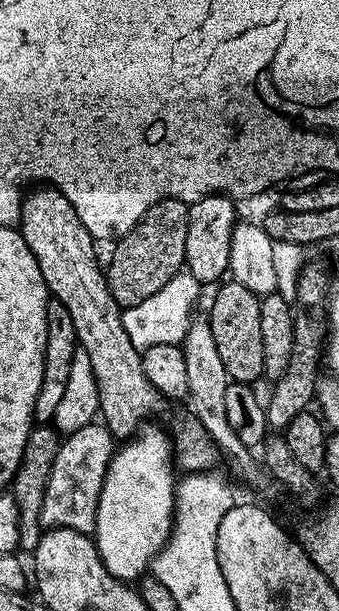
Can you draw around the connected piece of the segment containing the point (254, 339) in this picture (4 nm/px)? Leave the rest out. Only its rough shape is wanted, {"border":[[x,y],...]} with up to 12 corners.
{"border":[[222,281],[207,317],[223,368],[256,383],[261,298]]}

